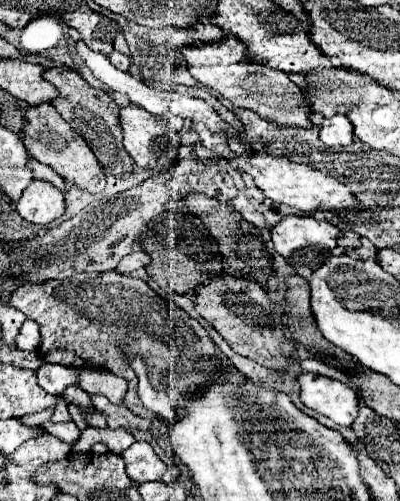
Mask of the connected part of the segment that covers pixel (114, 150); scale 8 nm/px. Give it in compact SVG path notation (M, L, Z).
M53 67L53 69L45 71L45 79L59 89L59 97L55 101L51 101L51 105L87 141L87 145L93 149L93 153L99 159L99 163L103 165L103 169L111 171L113 177L121 177L127 171L131 171L135 167L135 163L131 161L129 153L123 149L123 141L121 141L123 133L119 129L121 105L117 105L113 101L113 97L109 93L105 93L103 89L91 87L77 71Z

